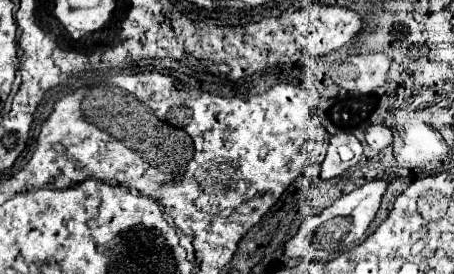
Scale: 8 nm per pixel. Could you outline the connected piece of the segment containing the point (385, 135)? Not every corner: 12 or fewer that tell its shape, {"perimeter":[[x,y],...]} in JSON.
{"perimeter":[[369,125],[365,139],[371,149],[393,141],[391,127]]}

